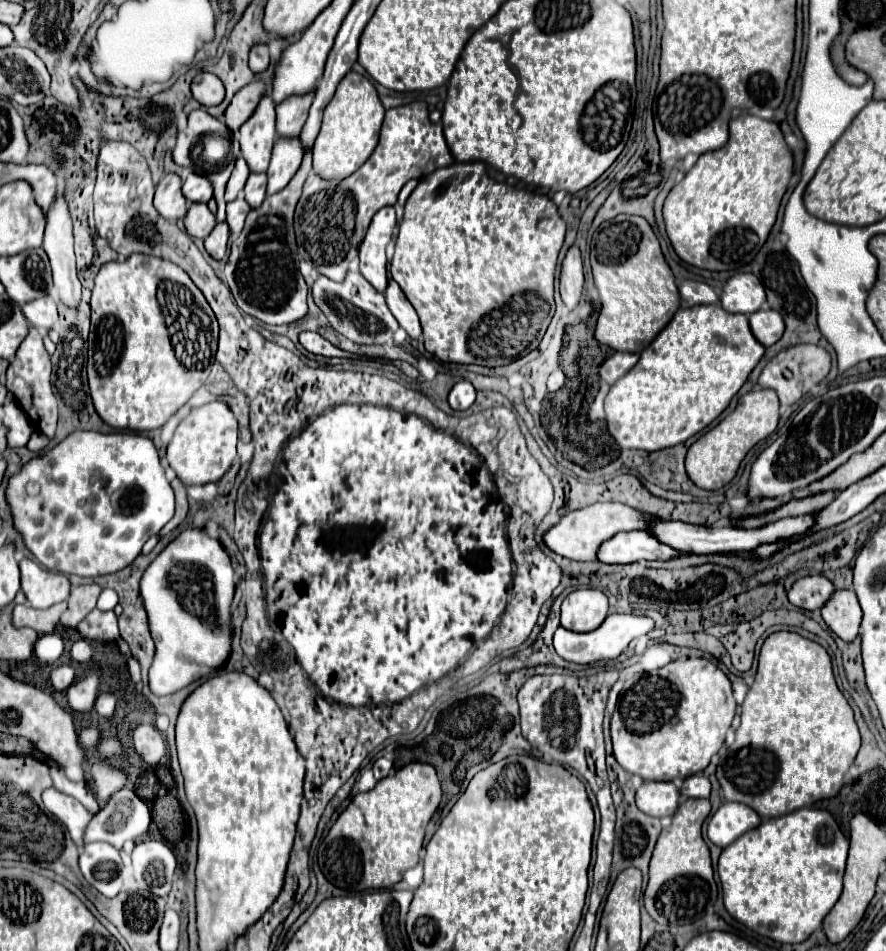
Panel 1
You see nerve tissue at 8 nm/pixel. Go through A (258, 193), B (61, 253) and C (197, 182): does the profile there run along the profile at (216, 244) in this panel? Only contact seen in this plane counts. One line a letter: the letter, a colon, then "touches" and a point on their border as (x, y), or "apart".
A: apart
B: apart
C: apart

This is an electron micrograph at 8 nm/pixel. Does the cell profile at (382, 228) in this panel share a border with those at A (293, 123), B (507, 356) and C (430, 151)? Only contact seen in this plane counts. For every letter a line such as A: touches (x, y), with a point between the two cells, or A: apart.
A: apart
B: touches (395, 230)
C: touches (369, 224)

